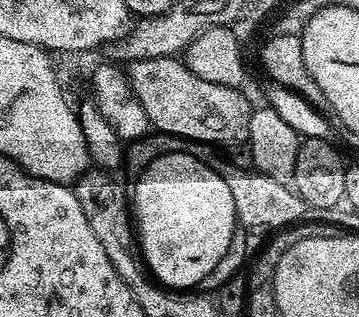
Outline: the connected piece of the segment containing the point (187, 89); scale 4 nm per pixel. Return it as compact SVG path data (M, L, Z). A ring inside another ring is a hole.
M180 58L139 59L128 64L127 74L135 97L139 97L143 109L147 109L149 122L158 132L196 140L197 127L193 123L241 123L242 132L251 129L255 107L249 104L244 90L203 81L203 77L195 77Z

